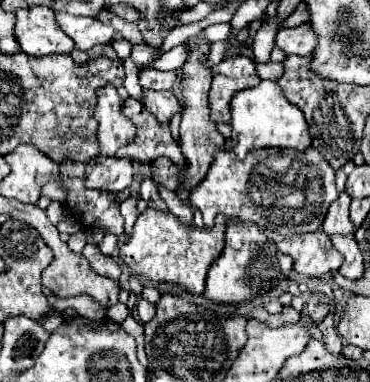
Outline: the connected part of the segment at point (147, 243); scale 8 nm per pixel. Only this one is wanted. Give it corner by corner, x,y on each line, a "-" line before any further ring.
147,207
135,221
129,241
119,249
123,263
145,279
169,281
185,287
193,295
205,291
205,275
209,265
219,257
223,249
227,217
215,217
213,229
199,229
183,225
171,211
159,211

